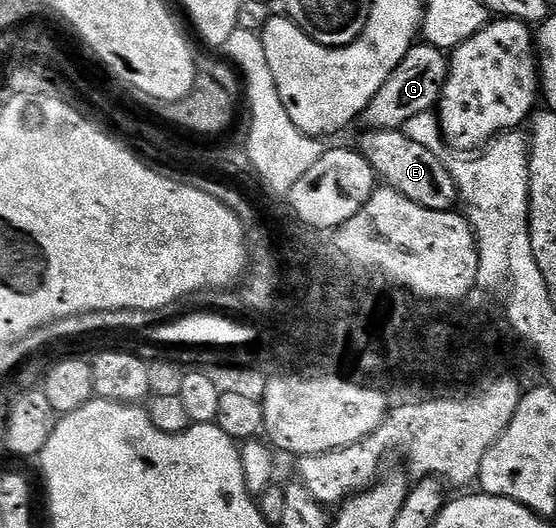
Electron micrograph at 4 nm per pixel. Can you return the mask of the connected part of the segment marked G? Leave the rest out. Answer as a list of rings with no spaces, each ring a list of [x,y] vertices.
[[[416,44],[403,57],[401,64],[393,68],[389,80],[381,84],[381,92],[369,100],[363,109],[361,122],[367,130],[403,130],[413,116],[430,114],[438,107],[439,97],[445,88],[449,58],[435,46]]]

